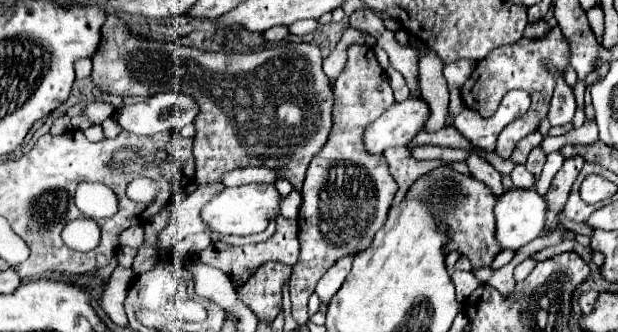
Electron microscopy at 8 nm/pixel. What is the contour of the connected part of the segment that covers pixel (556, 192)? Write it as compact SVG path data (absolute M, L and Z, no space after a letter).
M572 156L568 160L564 160L564 166L560 168L560 172L554 176L548 192L544 194L544 202L546 202L546 226L542 230L540 236L544 236L550 228L550 224L556 220L558 212L566 206L566 200L568 200L568 194L570 194L570 188L574 184L574 180L578 178L580 170L584 166L584 160L582 156Z

